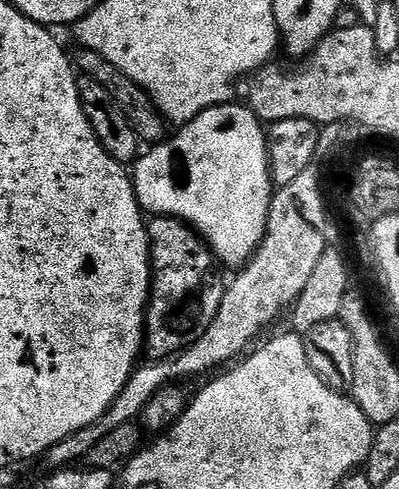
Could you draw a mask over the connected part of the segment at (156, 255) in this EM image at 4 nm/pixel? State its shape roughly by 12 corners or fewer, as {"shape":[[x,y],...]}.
{"shape":[[153,217],[145,349],[182,353],[227,288],[212,249]]}

